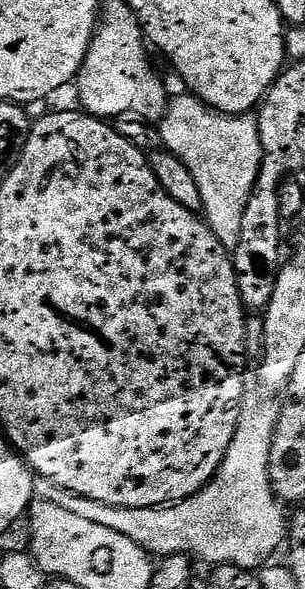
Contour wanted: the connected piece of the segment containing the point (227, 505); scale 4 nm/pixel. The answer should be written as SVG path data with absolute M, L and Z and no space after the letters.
M271 409L271 411L260 411L257 414L252 411L239 412L237 421L235 422L235 428L233 438L230 440L228 451L225 453L225 459L222 460L218 466L217 472L214 473L205 485L202 486L197 492L190 497L183 497L179 501L168 503L164 506L154 506L152 508L117 508L115 505L100 503L98 500L90 500L84 496L78 496L75 493L68 491L66 488L60 488L58 485L52 483L47 477L35 476L34 479L34 493L37 498L41 500L52 502L53 505L59 506L62 510L70 511L74 515L79 515L82 519L89 519L94 523L99 523L100 526L108 527L109 530L114 530L118 534L124 535L125 538L132 539L141 549L145 550L148 555L165 559L169 556L181 556L189 555L197 559L200 558L208 563L212 563L211 566L219 565L234 565L241 569L249 569L251 571L257 570L263 566L263 563L281 544L285 544L288 535L288 514L286 515L283 508L285 506L281 503L281 500L275 494L272 487L269 475L270 467L270 449L271 439L274 435L274 429L278 423L278 412L277 410Z

